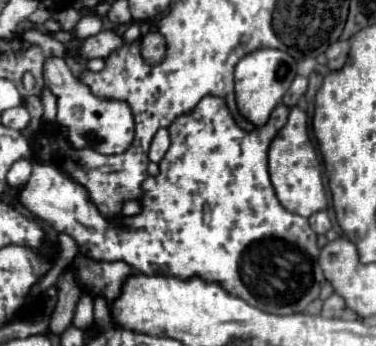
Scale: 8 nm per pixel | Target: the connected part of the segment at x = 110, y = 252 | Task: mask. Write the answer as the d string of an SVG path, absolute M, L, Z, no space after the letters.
M206 96L204 100L200 100L200 104L190 112L190 114L184 114L180 118L176 118L172 122L172 126L168 128L170 132L170 138L172 138L172 144L170 144L170 150L166 152L166 156L162 158L160 162L160 174L158 176L148 176L142 184L144 188L144 196L142 196L142 212L138 216L126 216L122 220L122 224L116 224L116 222L108 222L106 218L100 216L100 212L96 210L96 206L88 200L88 194L86 190L76 184L74 180L70 180L68 176L64 176L62 172L58 172L56 168L52 166L44 166L44 164L34 164L34 170L32 170L32 176L28 180L28 184L16 194L16 200L26 208L30 210L34 216L38 216L40 220L48 222L54 230L58 232L64 232L68 234L70 238L74 238L74 242L78 244L78 250L82 256L88 256L92 260L98 260L98 262L112 262L112 260L122 260L126 262L134 272L142 272L142 274L162 274L162 276L180 276L184 280L188 278L202 278L206 282L218 282L226 292L230 292L232 296L240 296L244 298L250 306L256 306L264 312L272 312L272 314L296 314L296 312L304 312L306 306L316 300L320 296L320 288L324 284L324 274L322 274L322 268L318 264L318 256L320 256L320 248L316 244L316 234L312 232L310 224L306 218L298 216L298 214L292 214L288 212L276 198L276 192L274 192L274 186L270 182L270 176L268 176L268 148L270 148L270 142L274 140L274 136L280 132L280 128L286 124L288 120L288 108L284 108L284 104L278 104L268 120L268 124L260 126L260 128L254 128L252 132L246 132L242 130L234 118L230 116L228 108L226 108L226 102L216 98L216 96Z

